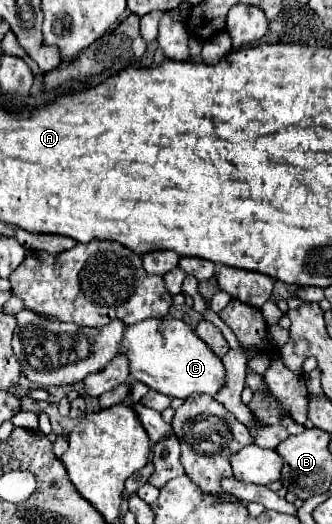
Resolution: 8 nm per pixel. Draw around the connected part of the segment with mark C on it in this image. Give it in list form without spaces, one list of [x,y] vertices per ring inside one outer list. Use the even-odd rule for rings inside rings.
[[[144,319],[140,323],[134,323],[124,333],[124,343],[120,347],[120,353],[126,353],[130,359],[130,375],[142,383],[146,383],[150,389],[168,395],[168,397],[180,397],[188,399],[192,393],[208,393],[216,397],[216,393],[222,391],[226,385],[226,369],[222,359],[196,335],[196,331],[180,321],[180,319]]]

